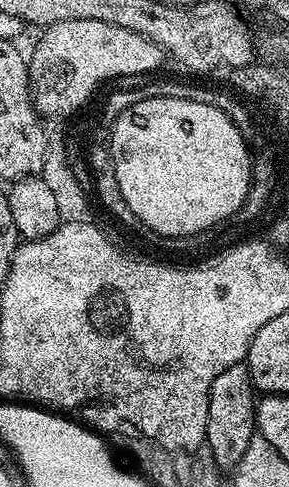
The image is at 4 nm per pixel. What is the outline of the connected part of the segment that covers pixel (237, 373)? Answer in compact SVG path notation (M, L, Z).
M242 363L235 367L227 367L211 383L209 402L207 403L207 431L205 440L210 457L217 460L217 467L222 471L232 471L247 455L247 447L255 435L257 423L257 403L253 380L249 374L248 364Z

